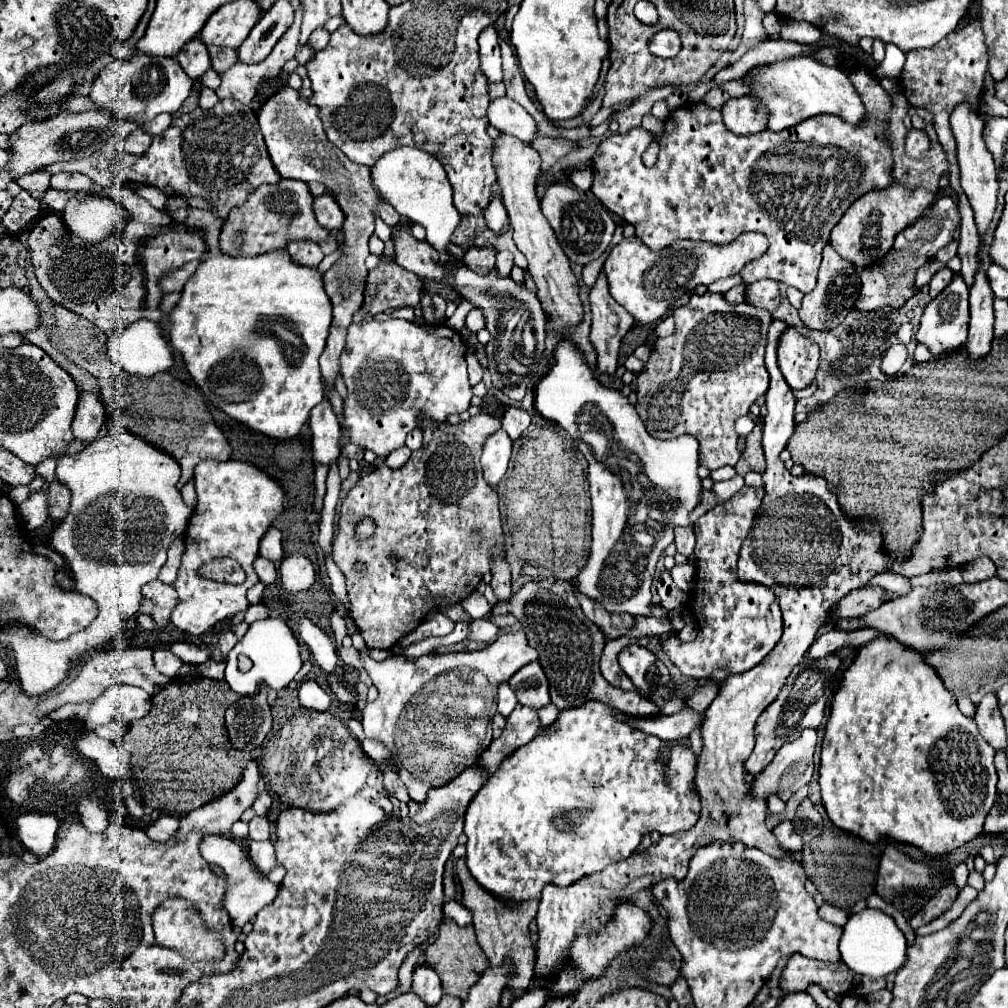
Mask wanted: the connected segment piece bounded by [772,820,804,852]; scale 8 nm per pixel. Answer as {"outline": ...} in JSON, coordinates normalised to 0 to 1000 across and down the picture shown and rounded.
{"outline":[[[774,815],[768,823],[768,829],[772,831],[772,835],[780,841],[780,843],[784,843],[784,845],[794,845],[796,841],[798,841],[798,835],[796,835],[796,831],[788,825],[788,821],[786,821],[786,815]]]}

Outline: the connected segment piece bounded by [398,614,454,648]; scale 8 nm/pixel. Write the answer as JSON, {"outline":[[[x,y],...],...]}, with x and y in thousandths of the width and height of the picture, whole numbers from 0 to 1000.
{"outline":[[[429,609],[425,615],[421,615],[413,625],[409,625],[407,629],[403,629],[397,637],[395,637],[395,641],[399,641],[399,643],[403,643],[403,641],[407,641],[407,639],[413,639],[413,637],[417,637],[417,635],[421,635],[421,633],[427,633],[427,631],[442,631],[442,629],[446,629],[450,625],[450,617],[444,613],[444,611],[440,611],[440,609]]]}

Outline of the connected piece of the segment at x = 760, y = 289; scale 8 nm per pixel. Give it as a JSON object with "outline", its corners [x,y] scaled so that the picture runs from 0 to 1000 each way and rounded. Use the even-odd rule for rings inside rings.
{"outline":[[[754,278],[754,280],[746,280],[740,282],[740,290],[738,290],[738,298],[746,304],[758,306],[762,310],[768,310],[774,302],[774,290],[772,290],[772,280],[762,280],[762,278]]]}

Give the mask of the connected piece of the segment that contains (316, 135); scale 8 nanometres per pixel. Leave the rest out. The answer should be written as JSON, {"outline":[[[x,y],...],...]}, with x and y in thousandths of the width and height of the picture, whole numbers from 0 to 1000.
{"outline":[[[280,87],[272,93],[256,111],[256,123],[262,133],[262,141],[266,147],[266,155],[270,159],[272,169],[282,179],[313,179],[321,183],[333,196],[337,208],[341,208],[341,222],[337,228],[341,230],[341,242],[337,256],[329,262],[329,266],[321,272],[321,288],[329,300],[329,323],[323,337],[323,345],[317,353],[317,369],[325,379],[325,385],[331,383],[331,375],[337,367],[337,351],[343,343],[343,329],[349,319],[349,312],[355,308],[357,298],[361,298],[361,280],[363,280],[363,264],[361,258],[365,250],[365,238],[371,232],[371,216],[377,214],[383,222],[393,224],[397,220],[397,212],[385,204],[369,185],[367,167],[361,163],[351,163],[325,141],[317,115],[312,105],[306,105],[306,99],[298,97],[294,89]]]}

